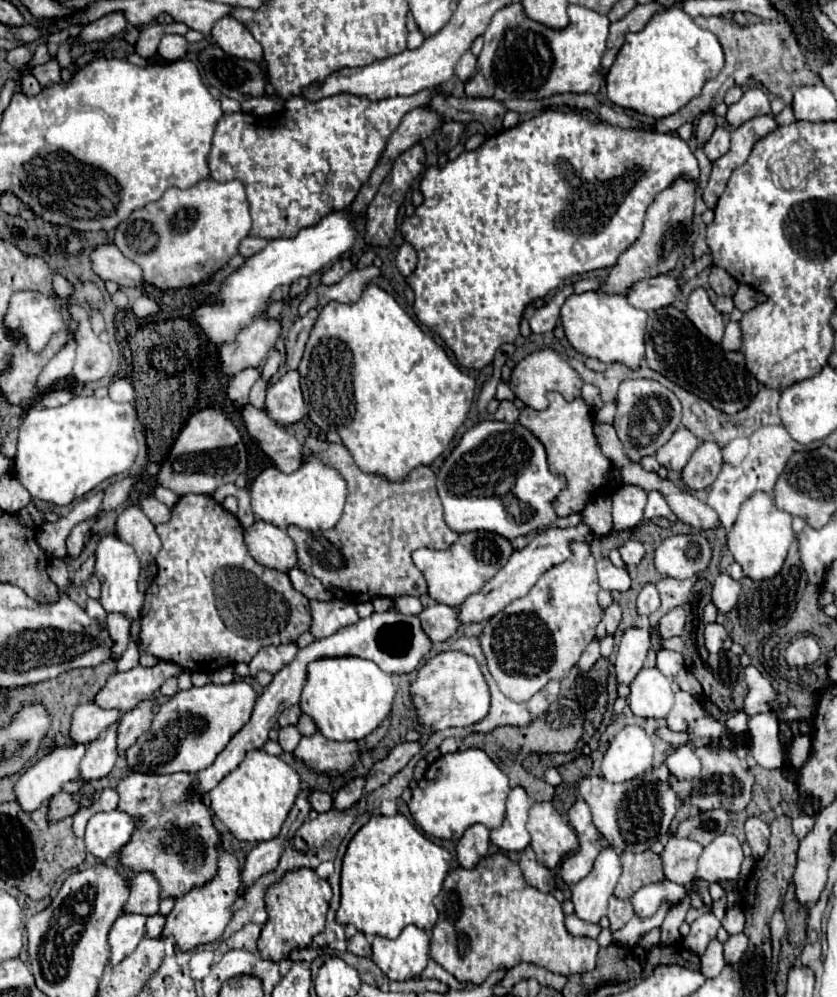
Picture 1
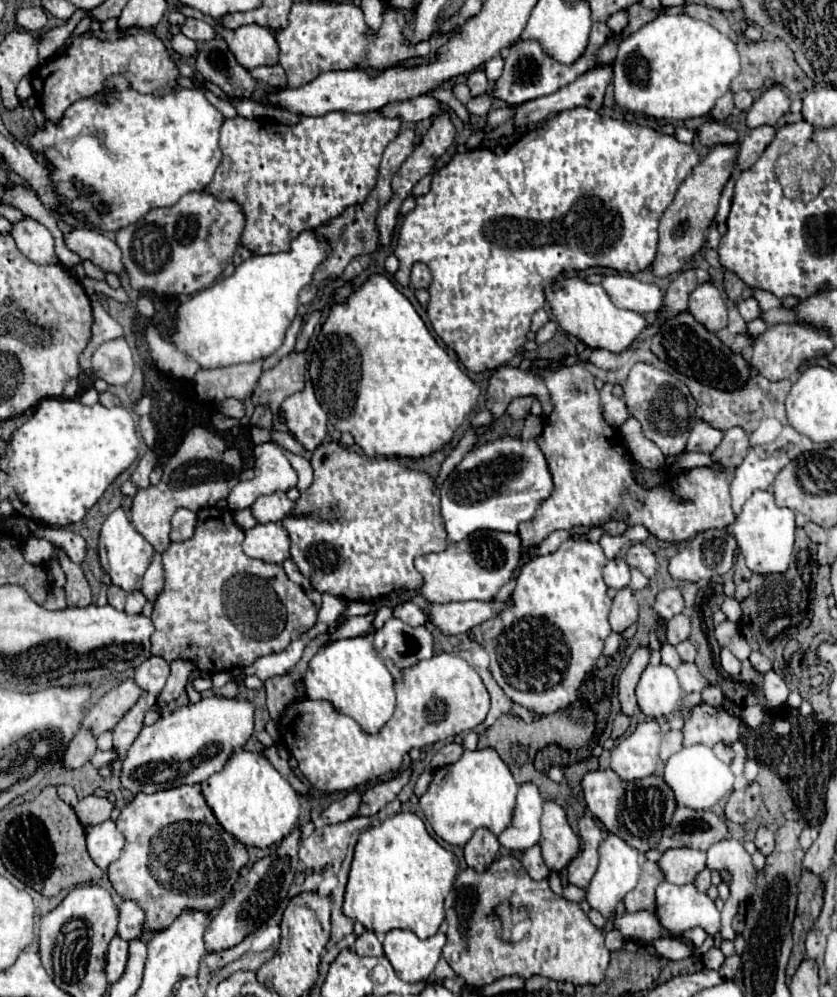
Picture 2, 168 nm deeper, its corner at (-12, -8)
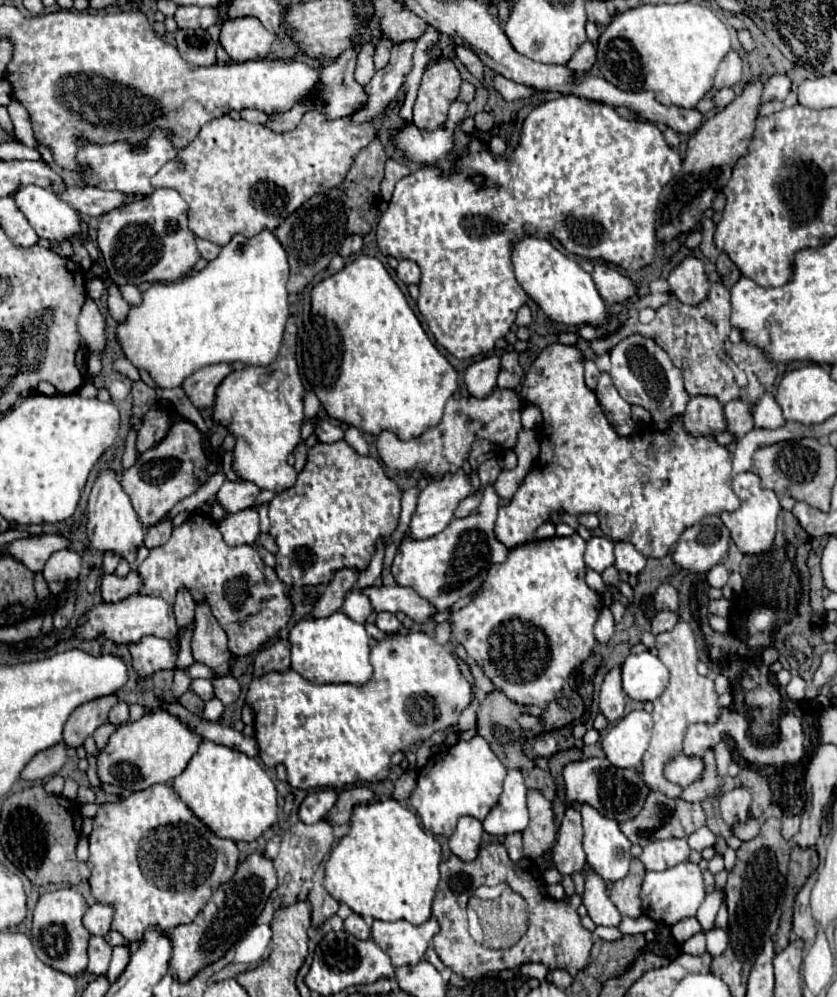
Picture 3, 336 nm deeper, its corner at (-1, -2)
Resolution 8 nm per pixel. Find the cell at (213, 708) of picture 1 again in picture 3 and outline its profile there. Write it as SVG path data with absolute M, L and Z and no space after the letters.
M159 707L151 713L145 713L137 721L117 727L107 747L97 757L97 775L101 781L127 791L141 791L155 783L171 783L183 773L193 753L197 753L201 741L203 739L199 733L195 733L195 729L171 715L167 709Z

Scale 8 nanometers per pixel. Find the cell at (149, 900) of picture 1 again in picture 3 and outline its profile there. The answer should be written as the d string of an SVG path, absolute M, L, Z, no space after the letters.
M101 903L91 905L83 917L83 925L91 935L107 935L111 931L109 929L111 921L113 921L113 907Z

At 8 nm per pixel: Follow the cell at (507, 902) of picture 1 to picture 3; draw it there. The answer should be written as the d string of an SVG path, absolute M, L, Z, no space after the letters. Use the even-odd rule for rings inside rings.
M491 843L483 847L475 861L463 863L459 857L451 855L441 863L441 881L437 887L437 897L433 901L433 917L439 921L441 931L433 937L435 953L441 961L453 969L459 977L475 979L487 973L497 973L503 969L517 969L523 963L543 963L547 969L565 969L575 977L581 969L591 963L591 947L593 935L581 925L581 917L577 913L581 905L581 897L573 895L569 901L555 901L549 897L543 877L537 865L531 859L523 859L523 863L513 863L507 855L507 849L501 843ZM507 883L515 893L519 893L529 907L529 929L527 933L509 949L489 949L477 945L467 931L467 901L469 893L473 893L481 885L499 885Z

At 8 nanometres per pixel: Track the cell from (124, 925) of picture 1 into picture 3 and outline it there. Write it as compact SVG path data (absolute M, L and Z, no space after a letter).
M91 937L89 939L89 965L87 973L93 975L105 975L111 961L111 945L103 937Z

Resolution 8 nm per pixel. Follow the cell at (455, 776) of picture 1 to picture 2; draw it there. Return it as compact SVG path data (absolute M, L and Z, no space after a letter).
M476 749L464 751L456 763L434 771L428 791L420 797L420 807L438 837L462 847L478 827L488 827L494 835L500 835L512 821L516 793L518 783L500 755L494 749Z

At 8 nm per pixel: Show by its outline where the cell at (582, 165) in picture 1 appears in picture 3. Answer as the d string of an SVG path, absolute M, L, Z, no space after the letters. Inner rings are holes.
M563 95L559 99L545 101L539 107L535 107L529 113L529 117L525 119L519 143L517 143L517 147L511 151L511 155L507 159L505 157L493 157L491 151L477 139L469 141L465 153L461 153L459 159L461 161L457 163L455 171L449 173L449 175L445 175L435 165L425 165L419 171L403 177L397 183L397 187L393 191L393 197L391 197L391 203L389 203L387 211L383 213L379 225L377 225L379 251L383 255L389 253L397 260L409 259L415 261L419 265L419 269L423 271L423 283L419 283L421 295L417 299L417 307L419 307L421 315L425 317L435 341L439 345L443 345L457 359L473 359L473 357L479 357L481 353L491 353L497 339L503 339L509 333L511 325L515 323L517 311L527 303L527 293L517 283L515 271L513 271L513 261L511 261L515 243L521 241L521 237L545 237L545 239L553 237L573 255L581 255L581 257L589 257L589 259L605 259L609 263L615 263L615 265L623 267L625 271L637 271L637 269L649 265L653 261L655 247L657 247L653 223L655 223L655 209L657 209L657 203L659 203L659 195L661 195L663 187L675 177L675 173L681 167L679 151L665 143L663 133L659 131L659 127L655 123L625 119L625 117L617 115L613 111L613 107L609 107L609 105L601 105L601 103L595 103L595 101L581 101L579 97L573 97L573 95ZM477 175L485 177L483 185L477 185L477 183L471 181Z

